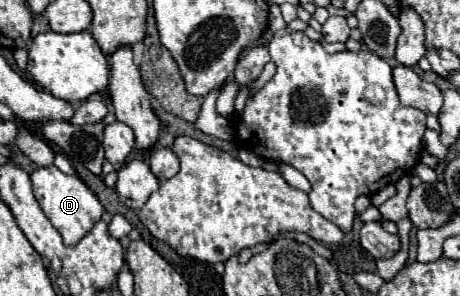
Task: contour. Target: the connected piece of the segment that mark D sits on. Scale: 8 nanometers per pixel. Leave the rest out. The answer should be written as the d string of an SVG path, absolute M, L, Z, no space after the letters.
M54 165L36 169L30 175L30 179L32 179L34 197L38 199L42 211L46 213L46 217L50 219L50 223L54 225L54 229L62 235L64 245L76 245L94 227L94 223L100 221L100 217L104 213L104 207L100 205L98 197L84 185L82 179L64 175Z

